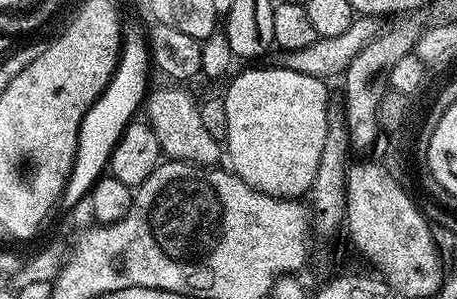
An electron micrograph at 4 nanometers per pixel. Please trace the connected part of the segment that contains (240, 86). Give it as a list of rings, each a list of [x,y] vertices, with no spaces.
[[[272,68],[245,69],[226,87],[223,100],[227,111],[227,135],[223,145],[227,150],[227,161],[229,157],[233,164],[230,165],[232,172],[242,177],[258,193],[280,199],[297,199],[308,194],[315,171],[319,171],[319,154],[323,151],[327,128],[326,82],[299,71]]]

